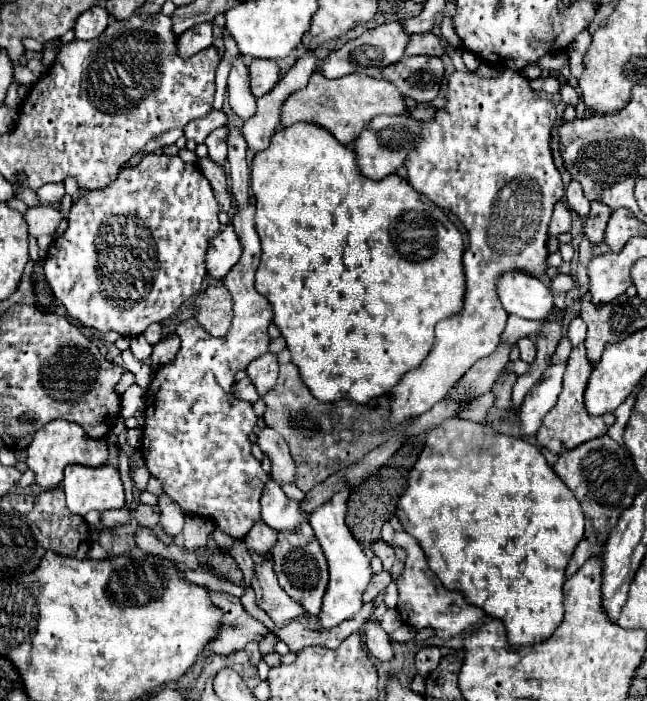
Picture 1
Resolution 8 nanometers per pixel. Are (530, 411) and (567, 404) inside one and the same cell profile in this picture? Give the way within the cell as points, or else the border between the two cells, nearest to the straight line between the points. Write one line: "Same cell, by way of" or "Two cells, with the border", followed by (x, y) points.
Two cells, with the border (533, 438), (539, 431), (544, 417), (555, 407), (559, 394), (562, 392), (567, 361)

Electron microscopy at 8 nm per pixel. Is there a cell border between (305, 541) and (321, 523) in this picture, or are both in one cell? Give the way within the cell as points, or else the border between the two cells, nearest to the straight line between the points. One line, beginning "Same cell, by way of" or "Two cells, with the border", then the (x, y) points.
Two cells, with the border (307, 522), (311, 525), (323, 549), (329, 571), (327, 590), (325, 590), (325, 595), (323, 596), (321, 611), (317, 616)

